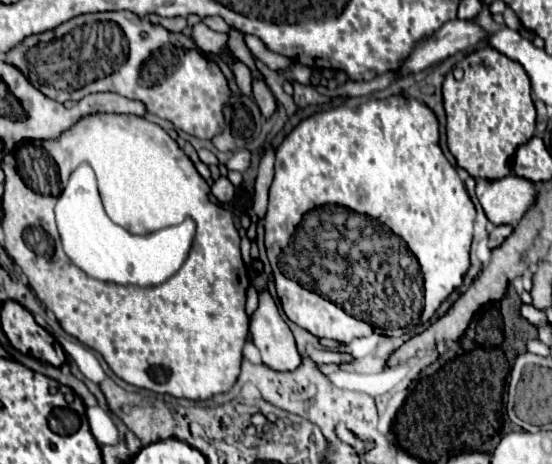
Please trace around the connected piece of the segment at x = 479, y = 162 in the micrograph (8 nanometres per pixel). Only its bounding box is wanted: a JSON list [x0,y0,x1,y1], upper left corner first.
[444,46,536,180]

